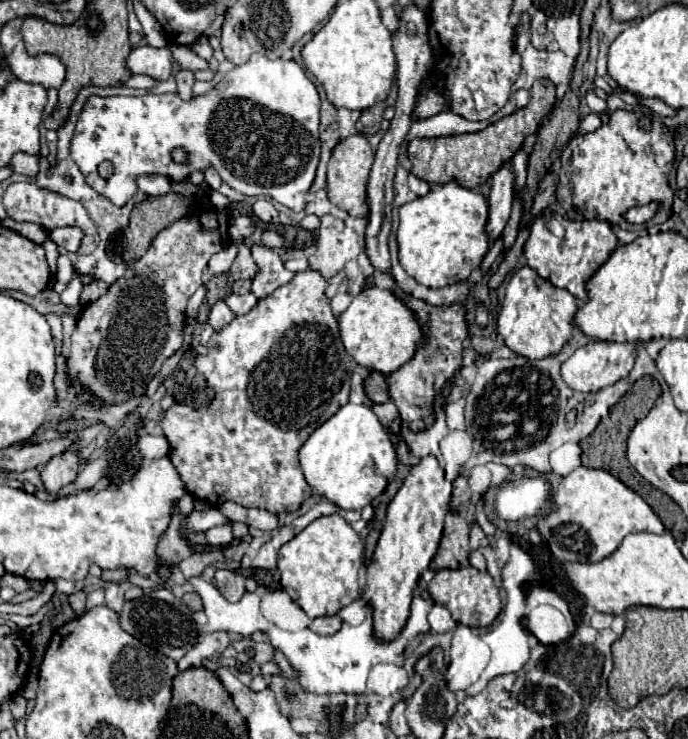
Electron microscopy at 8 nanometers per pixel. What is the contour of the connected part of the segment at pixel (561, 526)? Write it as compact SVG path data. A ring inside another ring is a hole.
M577 467L559 483L555 493L555 511L539 519L537 531L549 543L551 553L559 561L597 563L617 551L629 533L663 533L665 527L647 501L609 471Z

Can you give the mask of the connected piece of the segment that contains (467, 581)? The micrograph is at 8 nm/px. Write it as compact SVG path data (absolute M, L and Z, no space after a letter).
M471 565L461 569L439 569L429 583L429 593L437 605L443 605L451 611L451 617L457 623L467 627L489 627L501 611L501 599L495 581L491 579L491 575L481 573Z

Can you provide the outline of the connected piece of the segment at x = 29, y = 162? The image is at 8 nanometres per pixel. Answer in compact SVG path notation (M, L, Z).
M15 153L9 167L15 173L23 173L23 175L35 175L39 171L39 157L37 155L29 155L29 153Z

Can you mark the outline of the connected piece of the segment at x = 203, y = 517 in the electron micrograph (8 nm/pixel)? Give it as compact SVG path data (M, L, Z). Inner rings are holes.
M211 509L207 513L191 513L191 517L187 519L187 531L199 531L205 533L209 527L215 525L231 525L231 521L217 509Z

